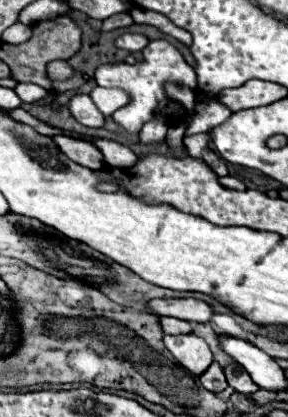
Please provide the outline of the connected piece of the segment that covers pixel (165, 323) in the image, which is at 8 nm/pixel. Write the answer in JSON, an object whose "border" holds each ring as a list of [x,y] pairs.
{"border":[[[161,316],[159,324],[163,328],[165,334],[183,334],[183,332],[191,332],[189,322],[183,322],[179,318],[171,318],[171,316]]]}

